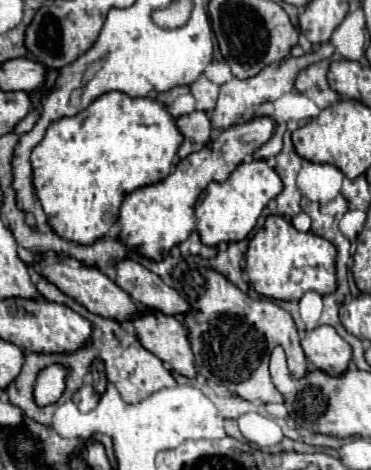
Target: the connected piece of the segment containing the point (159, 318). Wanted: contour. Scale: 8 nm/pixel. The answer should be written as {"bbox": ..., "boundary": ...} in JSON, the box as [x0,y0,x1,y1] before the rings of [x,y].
{"bbox":[132,312,198,378],"boundary":[[[142,312],[132,324],[138,330],[140,344],[162,362],[168,362],[172,372],[186,378],[198,376],[194,354],[188,346],[188,332],[180,318],[162,312]]]}

